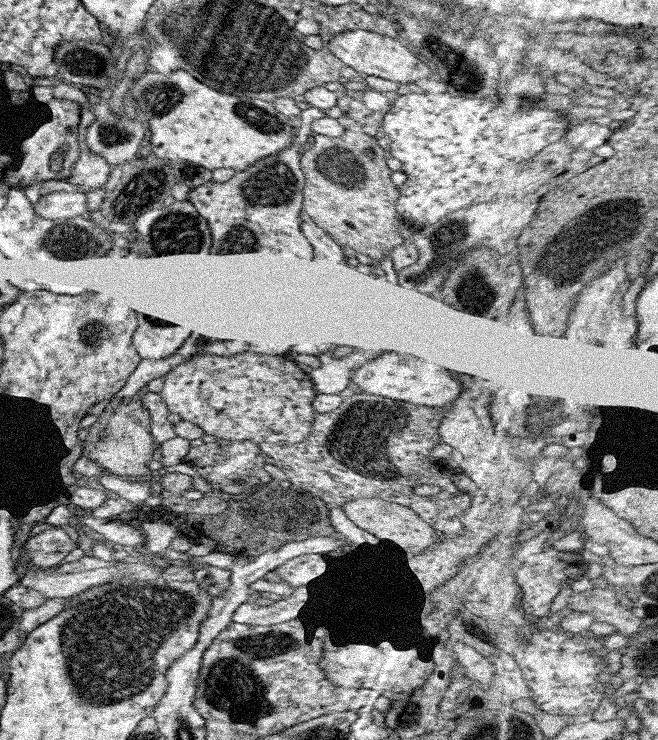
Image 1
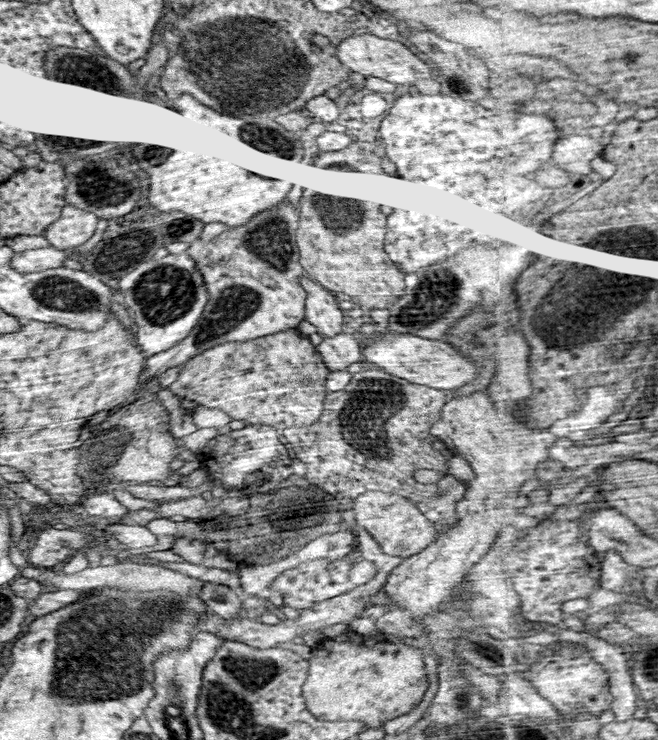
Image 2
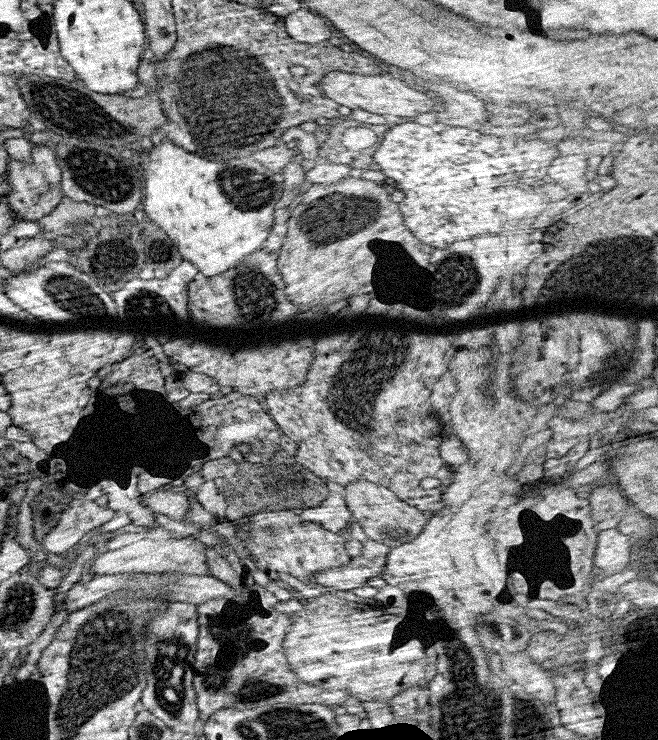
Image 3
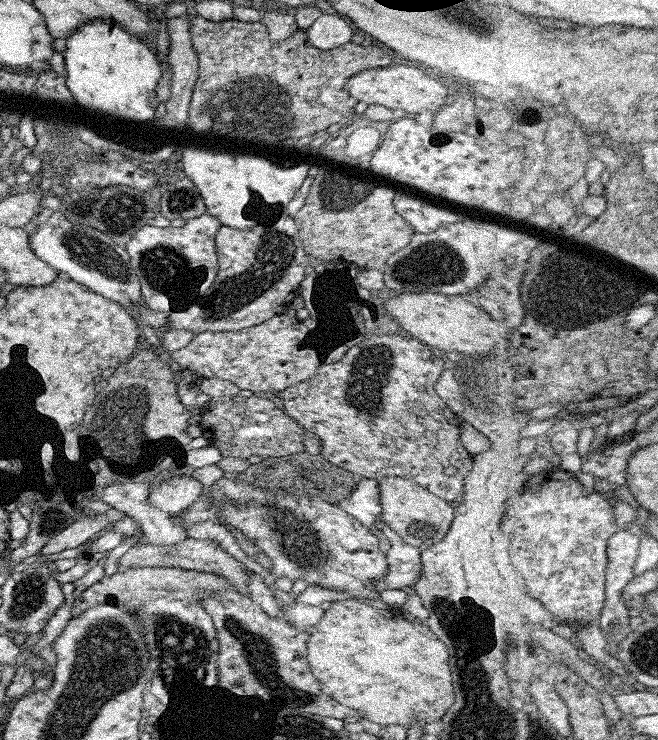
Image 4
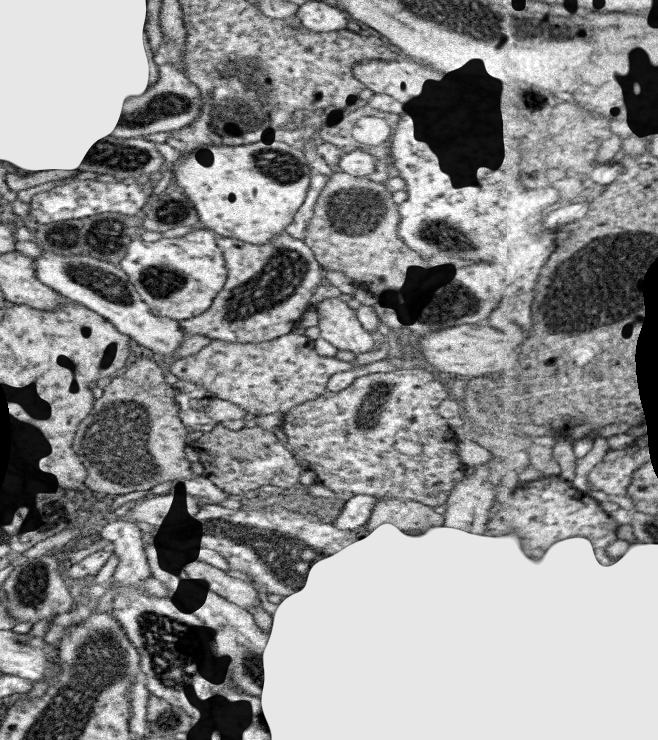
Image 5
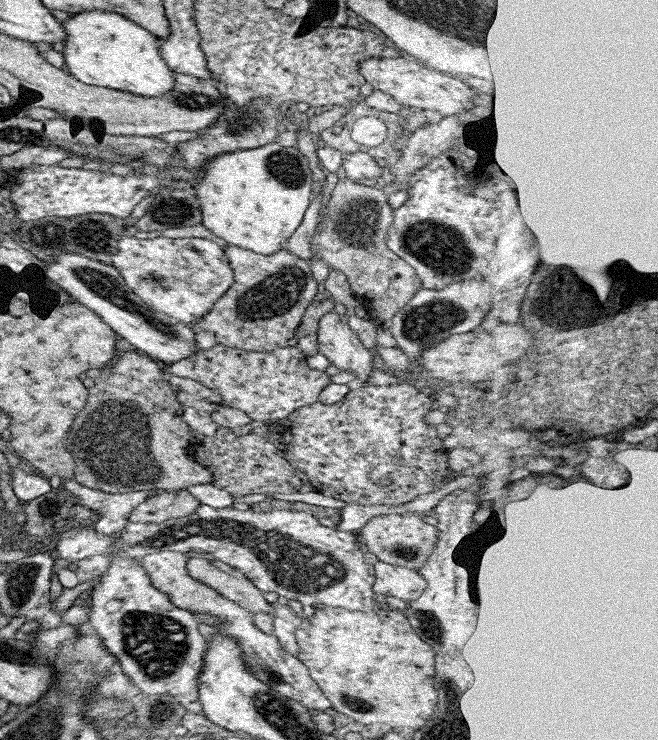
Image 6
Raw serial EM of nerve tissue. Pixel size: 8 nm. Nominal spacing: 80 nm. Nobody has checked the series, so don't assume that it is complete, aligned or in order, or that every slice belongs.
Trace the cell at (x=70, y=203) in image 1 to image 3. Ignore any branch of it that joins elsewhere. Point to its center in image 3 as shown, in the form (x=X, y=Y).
(x=24, y=254)

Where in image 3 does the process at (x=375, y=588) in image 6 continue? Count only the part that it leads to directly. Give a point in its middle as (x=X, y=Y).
(x=342, y=578)

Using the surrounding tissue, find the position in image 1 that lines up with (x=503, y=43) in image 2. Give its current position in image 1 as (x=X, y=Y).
(x=512, y=45)

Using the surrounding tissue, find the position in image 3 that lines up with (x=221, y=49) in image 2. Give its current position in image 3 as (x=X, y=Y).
(x=201, y=76)

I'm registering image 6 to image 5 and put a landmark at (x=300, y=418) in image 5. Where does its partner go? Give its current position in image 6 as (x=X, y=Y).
(x=297, y=428)

